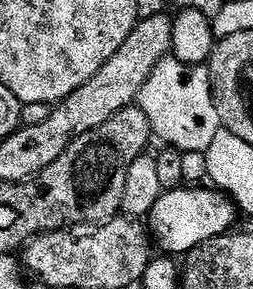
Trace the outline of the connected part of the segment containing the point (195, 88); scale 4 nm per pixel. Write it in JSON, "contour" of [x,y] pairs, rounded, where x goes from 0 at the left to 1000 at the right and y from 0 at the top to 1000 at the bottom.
{"contour":[[[660,194],[601,249],[581,291],[545,325],[542,363],[589,408],[597,460],[656,498],[704,516],[708,529],[791,522],[810,529],[838,505],[854,460],[874,450],[877,419],[846,353],[846,318],[834,304],[830,242],[818,225],[735,228],[684,194]]]}

